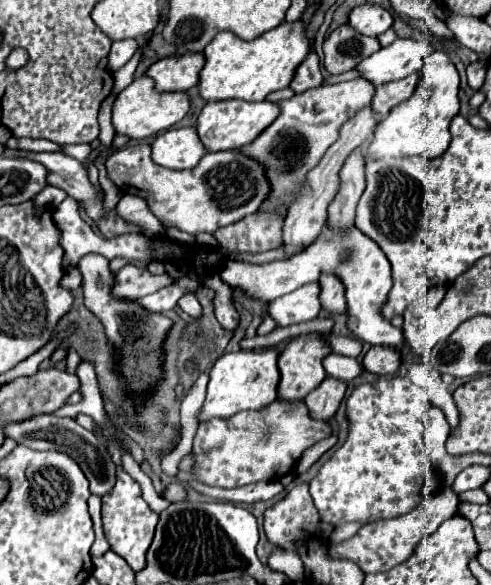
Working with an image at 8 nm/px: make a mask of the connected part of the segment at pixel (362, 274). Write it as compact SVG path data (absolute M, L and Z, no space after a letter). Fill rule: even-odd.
M324 225L322 235L300 255L294 255L286 261L272 261L262 265L230 261L224 263L224 267L220 269L220 279L234 291L242 291L246 297L258 299L262 303L272 303L274 299L298 289L304 283L318 281L322 273L336 273L344 281L348 303L348 327L360 341L366 341L370 345L388 345L396 349L402 347L402 331L382 317L382 305L386 303L388 293L392 289L390 261L384 253L380 253L380 247L376 247L376 243L370 243L370 239L360 233L360 229L340 239L328 225Z

